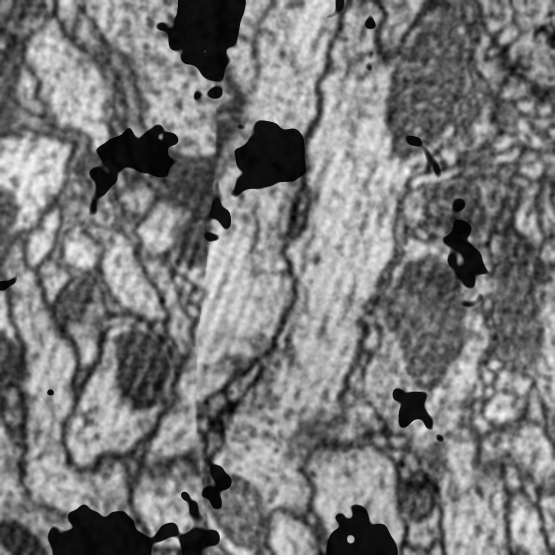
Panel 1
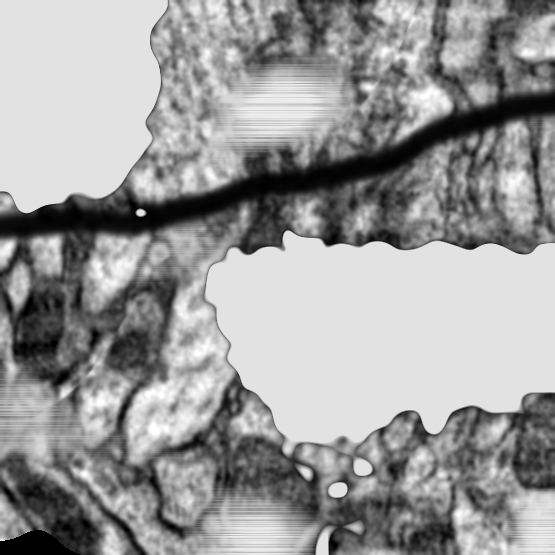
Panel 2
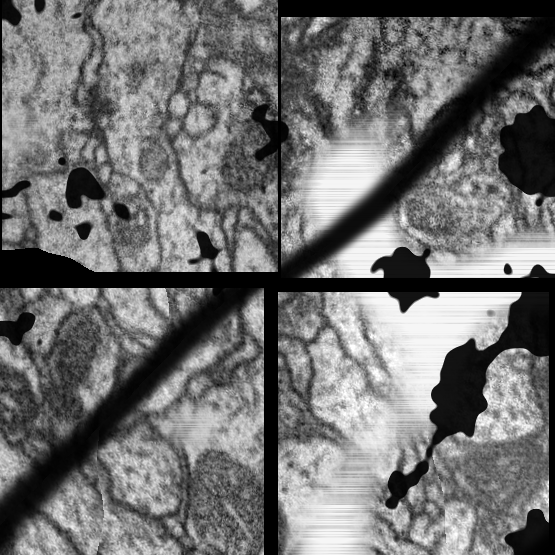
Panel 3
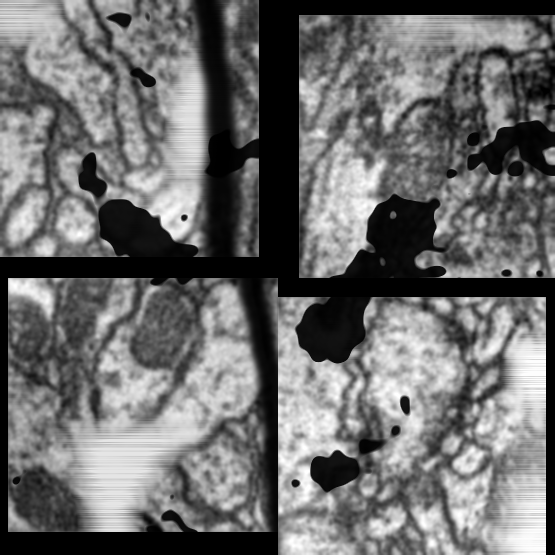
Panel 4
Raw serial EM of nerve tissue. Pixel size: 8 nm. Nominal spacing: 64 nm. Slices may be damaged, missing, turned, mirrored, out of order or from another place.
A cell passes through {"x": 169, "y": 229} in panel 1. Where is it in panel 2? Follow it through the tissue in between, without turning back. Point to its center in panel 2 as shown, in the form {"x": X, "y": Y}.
{"x": 118, "y": 244}

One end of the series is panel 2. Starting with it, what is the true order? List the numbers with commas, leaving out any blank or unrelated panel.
2, 4, 3, 1

